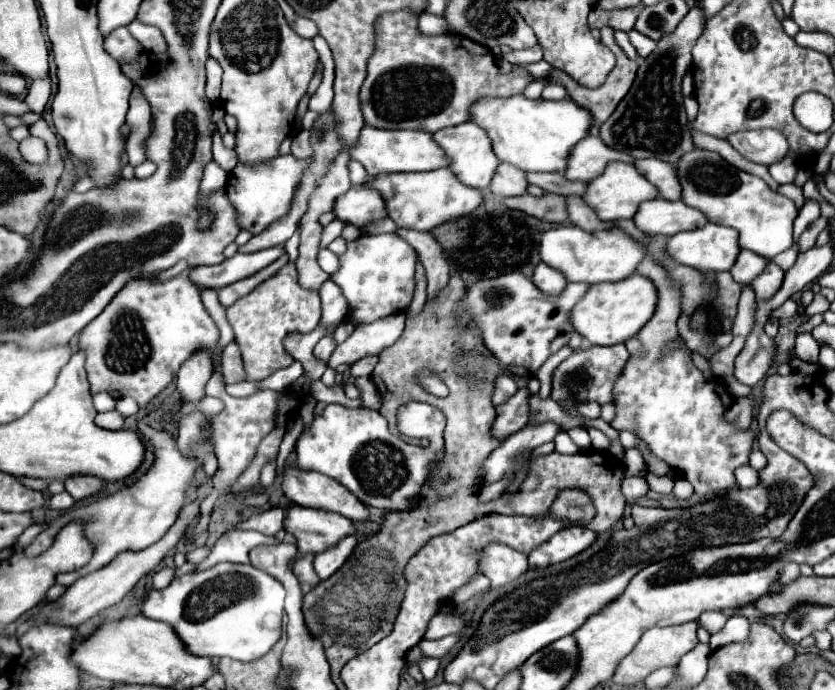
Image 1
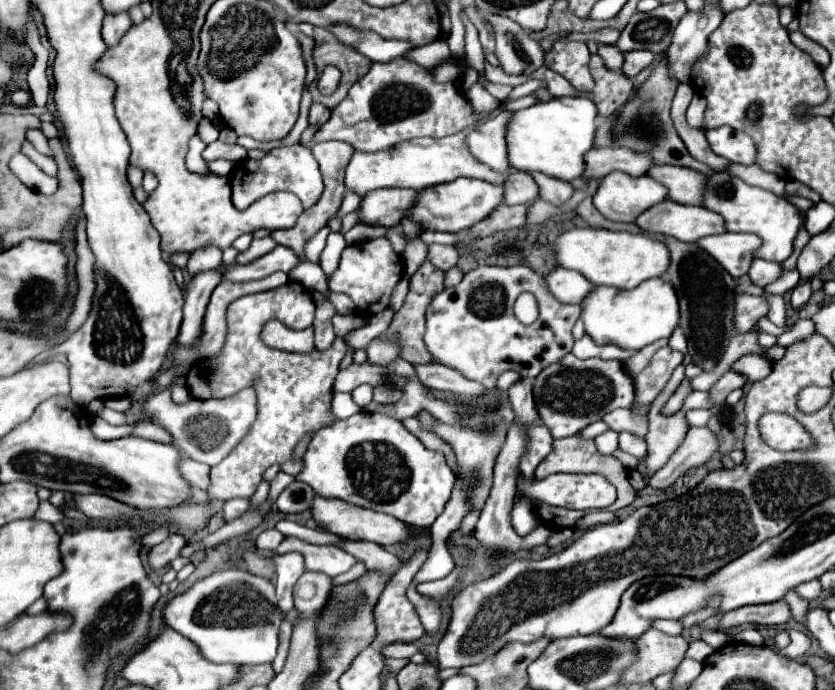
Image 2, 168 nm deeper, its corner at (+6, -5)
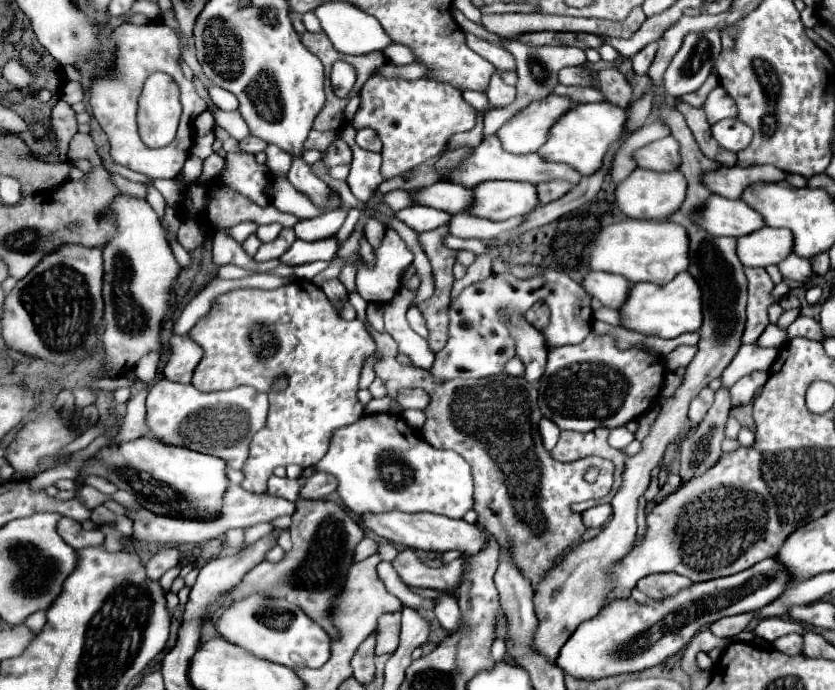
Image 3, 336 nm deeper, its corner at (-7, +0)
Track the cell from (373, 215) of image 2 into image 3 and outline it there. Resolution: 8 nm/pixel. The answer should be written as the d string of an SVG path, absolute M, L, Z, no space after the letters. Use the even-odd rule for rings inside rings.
M436 181L434 185L422 187L414 193L420 205L428 205L434 209L440 209L448 215L466 213L472 205L472 189L466 189L464 185L452 183L452 181Z

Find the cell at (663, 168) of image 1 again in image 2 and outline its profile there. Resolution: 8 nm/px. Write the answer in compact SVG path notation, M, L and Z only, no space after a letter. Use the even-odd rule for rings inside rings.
M653 166L649 168L649 176L657 178L657 182L661 182L669 190L669 200L681 204L699 204L705 192L705 176L689 168Z

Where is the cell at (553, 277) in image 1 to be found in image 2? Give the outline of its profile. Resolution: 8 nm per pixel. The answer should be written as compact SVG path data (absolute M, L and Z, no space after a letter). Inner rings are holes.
M555 268L545 276L545 282L549 286L549 292L559 300L559 302L573 302L581 304L583 298L589 294L593 284L577 274L575 270L565 270L565 268Z

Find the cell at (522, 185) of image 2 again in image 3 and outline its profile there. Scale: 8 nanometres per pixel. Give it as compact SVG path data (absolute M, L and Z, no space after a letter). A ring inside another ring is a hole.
M546 181L546 183L540 183L538 185L538 197L540 197L540 203L550 203L550 201L556 201L558 197L566 195L574 185L566 183L566 181Z

